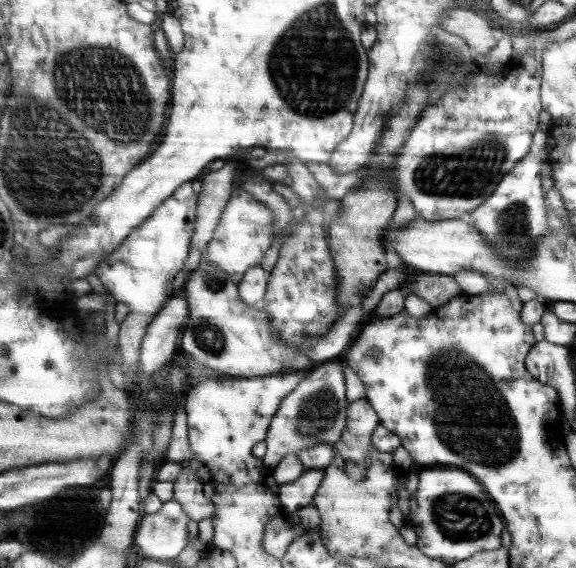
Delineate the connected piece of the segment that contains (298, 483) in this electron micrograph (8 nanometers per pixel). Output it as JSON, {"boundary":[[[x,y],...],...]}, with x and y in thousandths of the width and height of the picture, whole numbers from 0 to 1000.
{"boundary":[[[557,826],[530,827],[516,843],[505,850],[484,854],[484,879],[490,893],[502,903],[526,893],[542,891],[547,870],[564,843],[564,833]]]}

